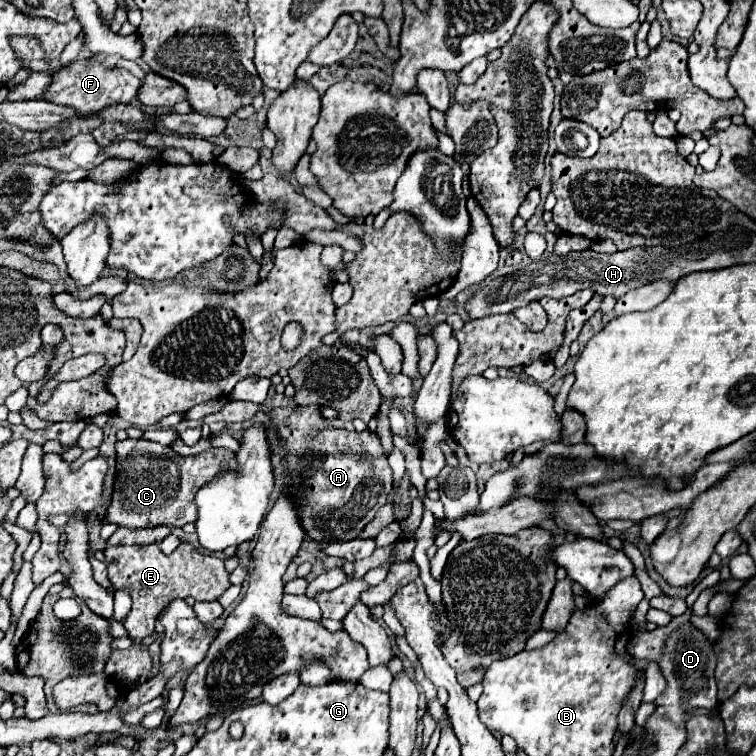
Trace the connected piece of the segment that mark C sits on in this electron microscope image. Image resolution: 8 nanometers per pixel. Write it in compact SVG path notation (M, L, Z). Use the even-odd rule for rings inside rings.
M124 440L116 442L116 474L112 502L104 512L104 524L118 524L124 528L152 528L152 526L184 526L196 520L196 490L212 482L216 474L236 466L234 452L226 448L208 450L200 456L182 458L172 448L158 446L150 440ZM122 470L122 482L120 482Z

